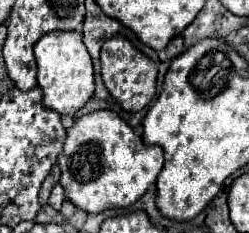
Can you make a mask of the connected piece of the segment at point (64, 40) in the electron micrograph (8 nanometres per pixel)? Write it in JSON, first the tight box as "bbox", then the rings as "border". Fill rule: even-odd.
{"bbox":[35,32,93,116],"border":[[[49,32],[35,44],[37,84],[43,92],[43,104],[61,116],[73,116],[93,96],[93,62],[83,44],[81,32]]]}

